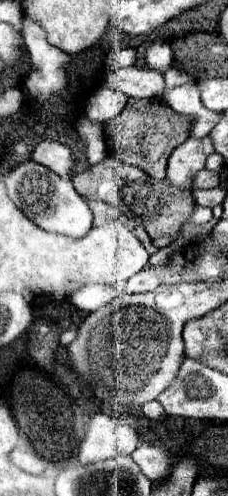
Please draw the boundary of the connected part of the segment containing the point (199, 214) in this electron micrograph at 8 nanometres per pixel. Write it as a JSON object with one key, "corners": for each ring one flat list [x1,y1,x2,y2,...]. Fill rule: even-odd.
{"corners":[[196,205,194,211,192,211,192,215,190,215,190,221,186,221,186,223,190,223,190,225,204,225,204,223,208,223,210,219,212,219,212,209]]}

